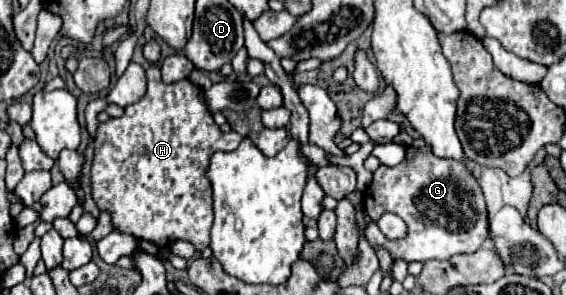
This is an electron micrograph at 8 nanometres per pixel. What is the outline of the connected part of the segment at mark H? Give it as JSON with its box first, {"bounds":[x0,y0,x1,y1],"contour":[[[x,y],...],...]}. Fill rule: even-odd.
{"bounds":[90,66,242,252],"contour":[[[150,66],[146,76],[146,94],[136,104],[126,106],[124,116],[110,118],[98,126],[90,178],[92,198],[102,212],[110,212],[112,226],[118,232],[134,234],[136,240],[146,240],[160,248],[170,246],[176,240],[186,240],[198,252],[202,252],[210,244],[212,226],[212,184],[206,178],[208,158],[218,150],[236,150],[242,142],[242,136],[234,130],[230,134],[220,132],[204,102],[204,92],[190,80],[184,78],[176,84],[164,84],[160,80],[158,66]]]}

